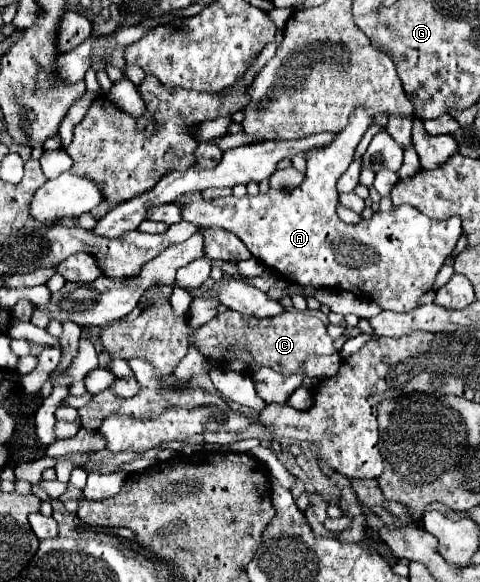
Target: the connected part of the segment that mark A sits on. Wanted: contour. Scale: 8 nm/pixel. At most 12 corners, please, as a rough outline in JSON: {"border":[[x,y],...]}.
{"border":[[353,109],[305,181],[181,205],[291,283],[411,311],[463,233],[411,205],[347,225]]}

